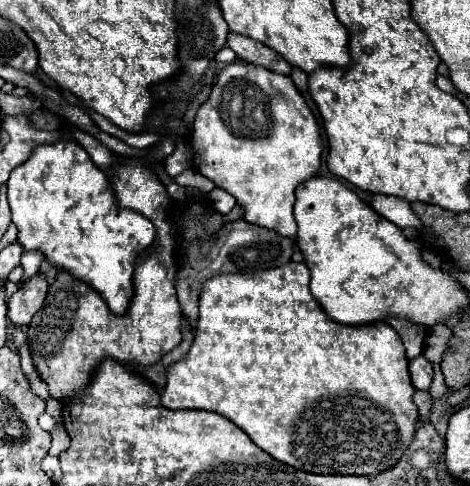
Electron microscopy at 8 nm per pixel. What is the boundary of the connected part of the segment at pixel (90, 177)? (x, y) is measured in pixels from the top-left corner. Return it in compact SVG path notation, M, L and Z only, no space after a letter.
M62 138L54 144L38 144L26 162L10 172L8 180L8 202L12 208L12 222L18 226L18 242L24 250L42 250L46 258L78 280L88 282L102 294L106 304L122 314L132 298L132 272L138 252L154 242L156 228L148 218L132 210L120 210L116 206L112 186L104 172L90 160L88 152L72 138Z

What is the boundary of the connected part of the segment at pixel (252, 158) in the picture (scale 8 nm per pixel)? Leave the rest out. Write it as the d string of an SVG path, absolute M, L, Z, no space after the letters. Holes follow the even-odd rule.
M232 62L220 74L216 84L212 86L210 98L198 108L194 130L190 138L190 146L194 150L194 168L210 178L218 188L226 190L236 198L240 206L244 206L244 218L264 228L280 230L282 236L296 238L296 222L294 222L294 190L300 182L316 176L320 168L322 142L316 118L312 116L308 104L296 90L290 76L280 76L262 66L254 66L248 62ZM264 108L268 116L268 124L272 130L254 130L254 110Z

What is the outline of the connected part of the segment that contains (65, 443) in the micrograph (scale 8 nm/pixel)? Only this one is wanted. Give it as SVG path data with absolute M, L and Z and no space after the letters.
M62 422L56 424L56 428L52 430L52 446L50 446L50 454L58 456L62 450L66 450L70 446L70 438L62 426Z

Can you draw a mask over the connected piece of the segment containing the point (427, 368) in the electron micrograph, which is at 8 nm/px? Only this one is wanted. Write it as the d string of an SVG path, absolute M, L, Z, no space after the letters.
M422 354L410 360L408 370L410 370L410 376L412 376L414 388L418 388L418 390L428 390L430 388L434 372L432 372L432 364Z

